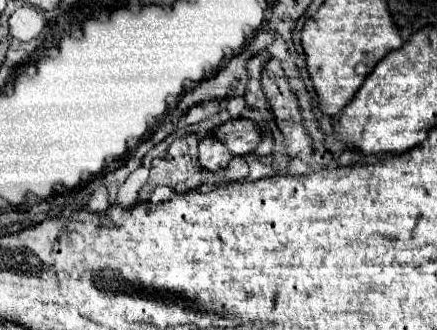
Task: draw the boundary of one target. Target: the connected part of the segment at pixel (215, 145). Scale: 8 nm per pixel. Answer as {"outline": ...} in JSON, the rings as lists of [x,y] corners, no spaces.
{"outline":[[[208,131],[204,135],[204,139],[200,141],[200,151],[198,151],[198,157],[200,157],[200,165],[204,169],[210,169],[210,171],[222,171],[222,167],[226,167],[232,159],[232,153],[228,151],[226,143],[212,131]]]}

